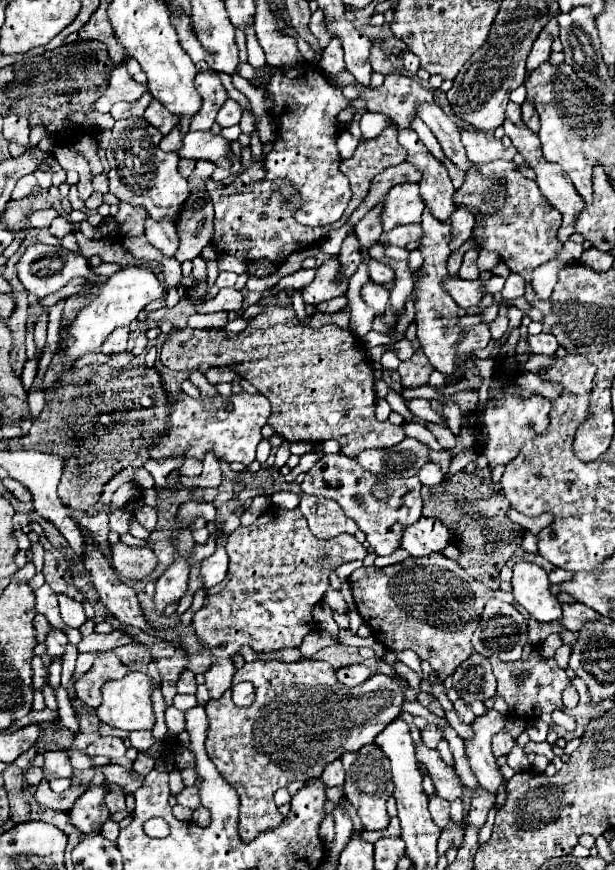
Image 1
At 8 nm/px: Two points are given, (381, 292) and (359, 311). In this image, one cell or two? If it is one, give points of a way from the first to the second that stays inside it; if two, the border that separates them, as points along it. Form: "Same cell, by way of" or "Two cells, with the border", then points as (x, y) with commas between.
Two cells, with the border (371, 280), (368, 280), (362, 286), (360, 294), (367, 307), (370, 307), (376, 314)

